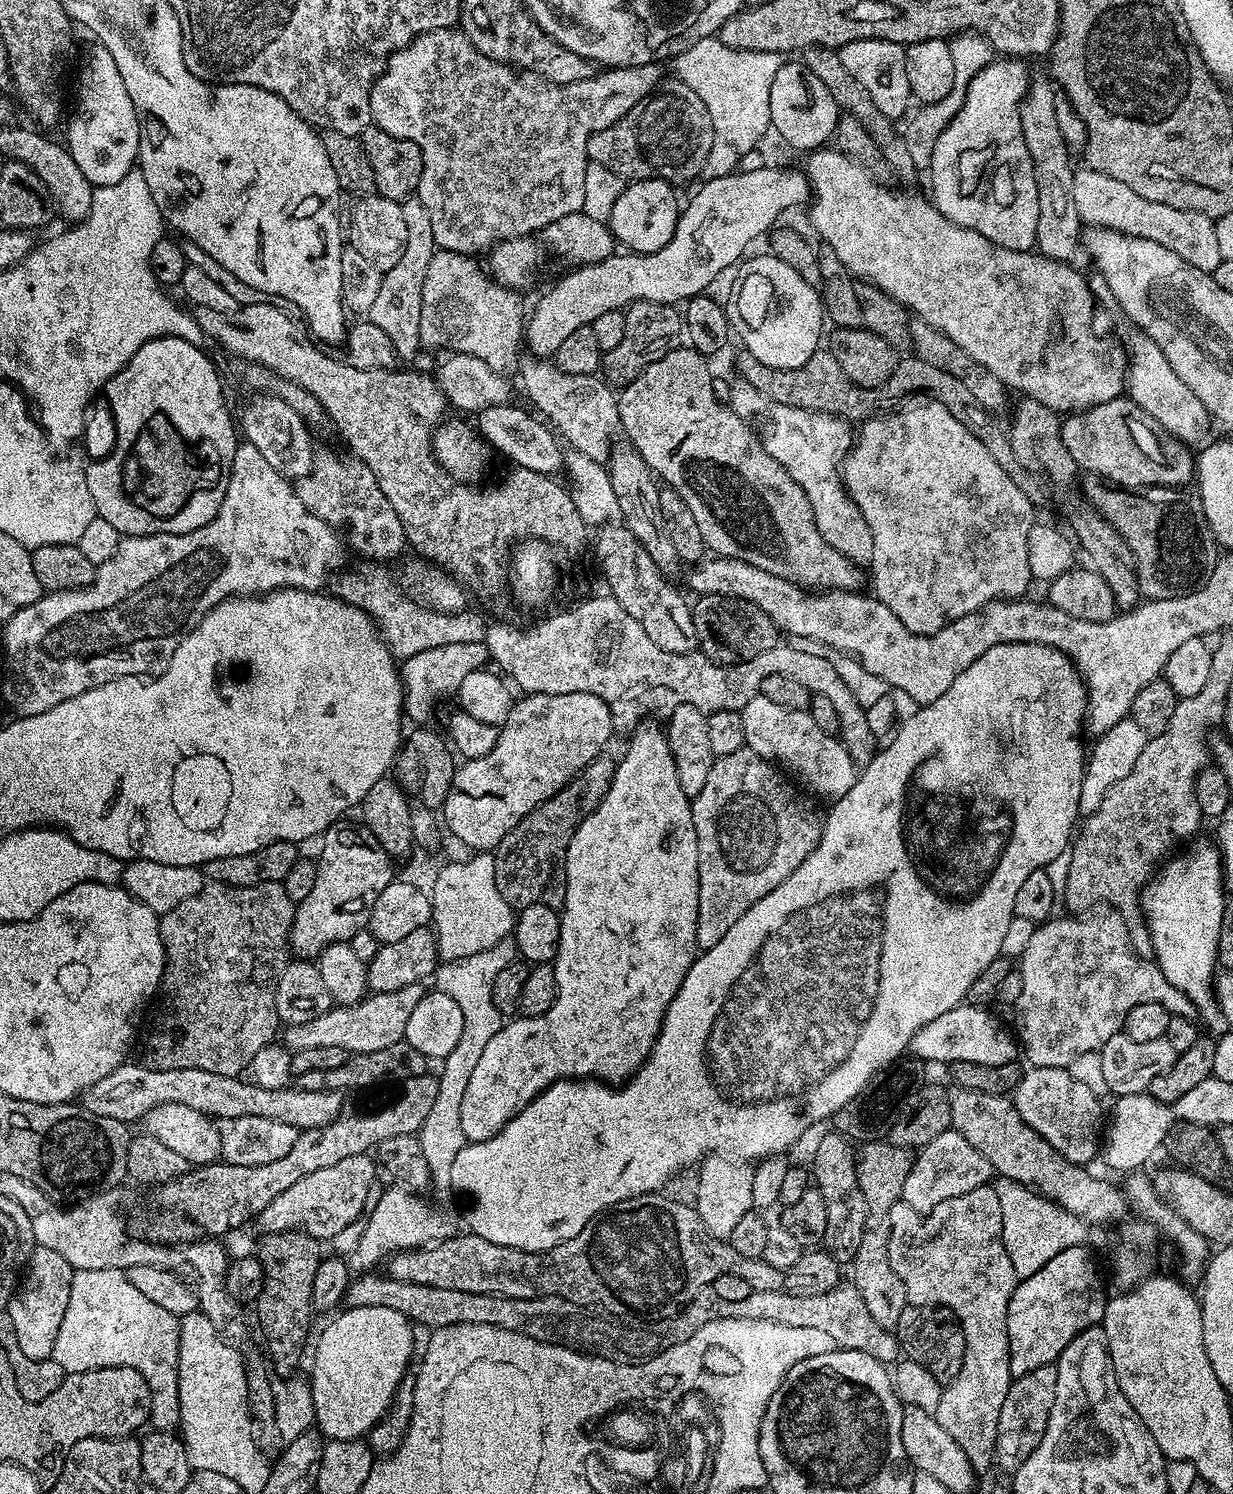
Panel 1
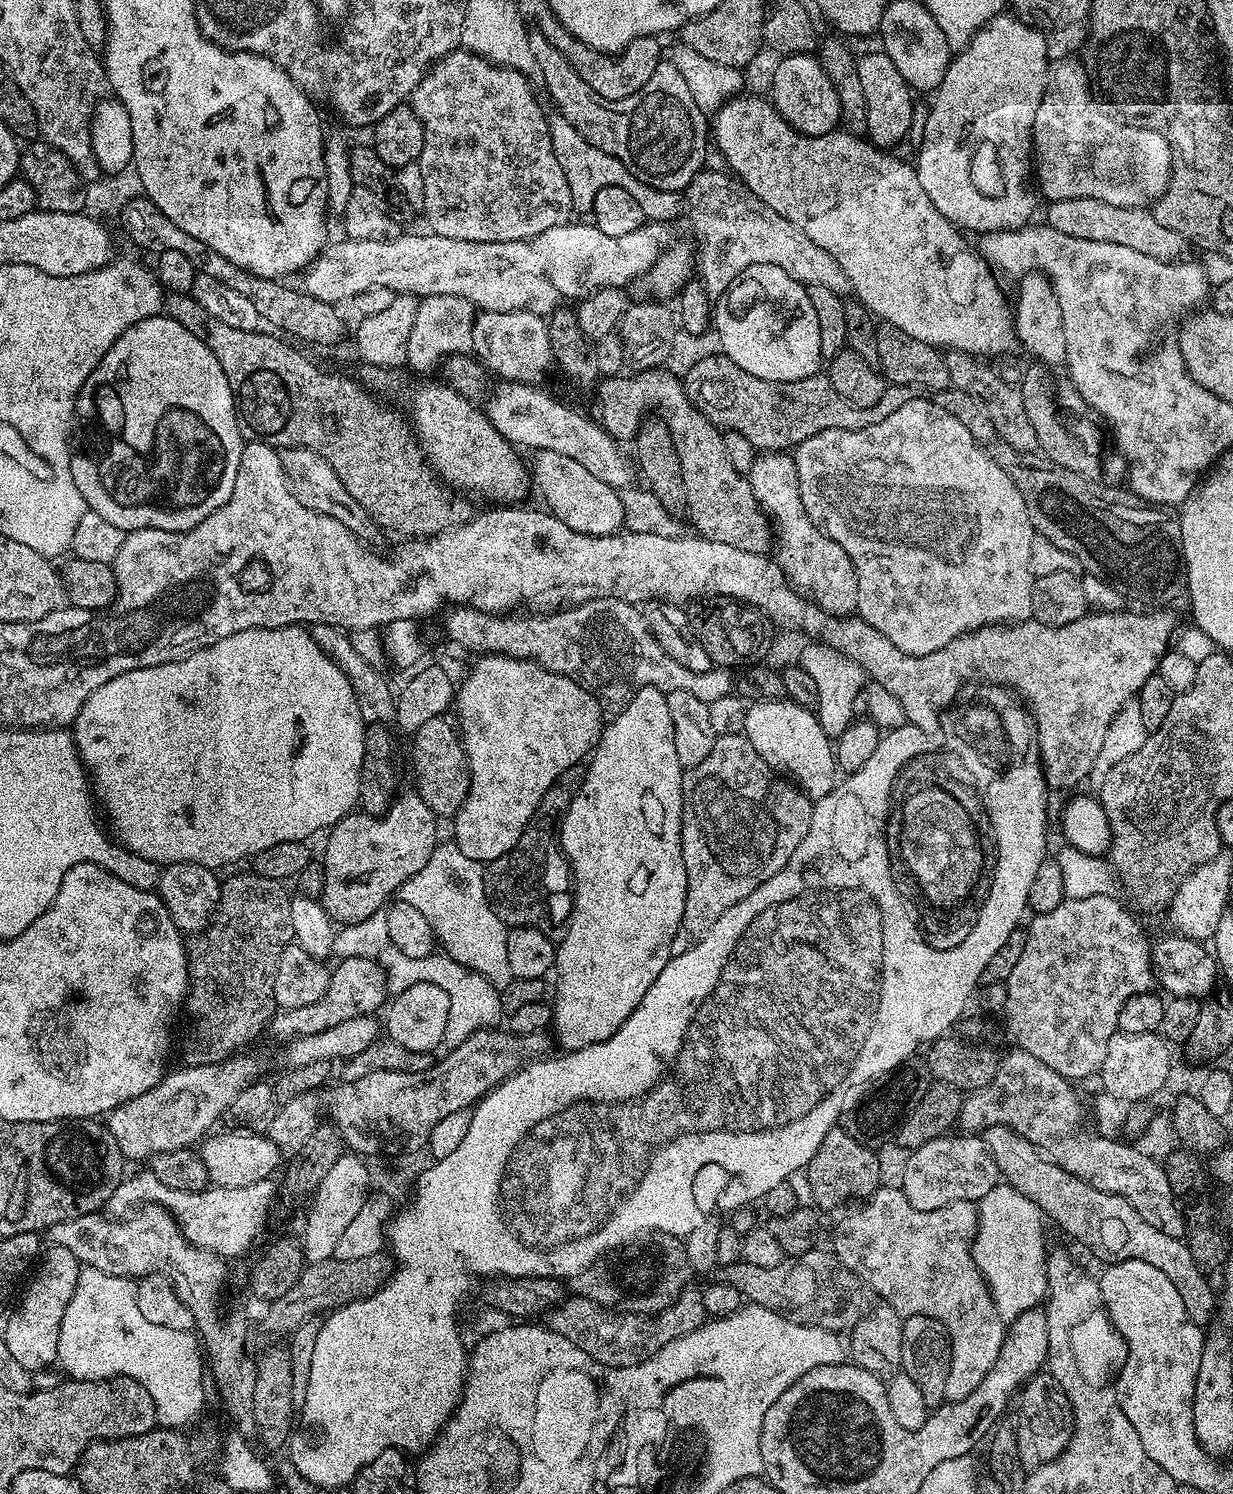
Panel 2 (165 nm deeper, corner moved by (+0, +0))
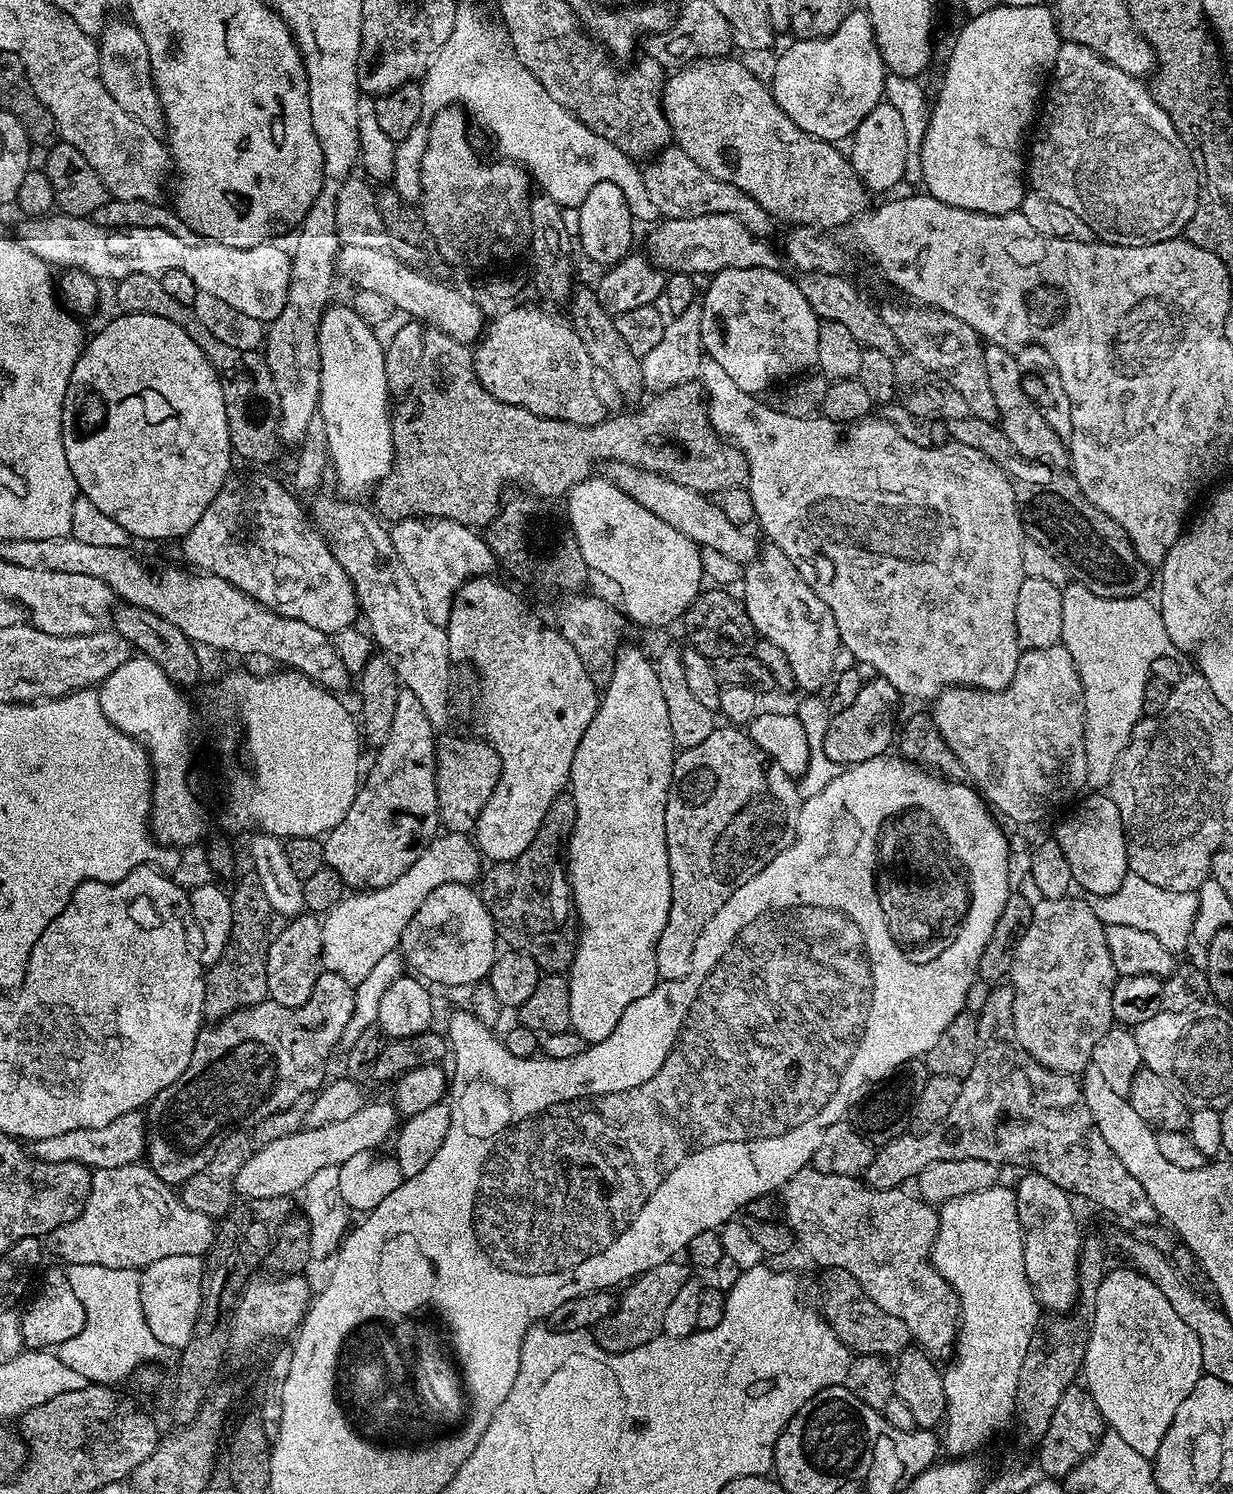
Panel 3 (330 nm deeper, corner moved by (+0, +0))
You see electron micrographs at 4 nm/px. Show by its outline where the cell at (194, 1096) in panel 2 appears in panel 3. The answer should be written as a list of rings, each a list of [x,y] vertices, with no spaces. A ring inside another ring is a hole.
[[[134,1110],[130,1114],[116,1116],[114,1122],[106,1122],[106,1126],[83,1128],[82,1130],[66,1130],[66,1134],[54,1134],[54,1138],[42,1138],[31,1141],[31,1155],[42,1162],[78,1162],[85,1164],[90,1170],[97,1168],[117,1168],[137,1163],[146,1152],[146,1116],[143,1111]]]

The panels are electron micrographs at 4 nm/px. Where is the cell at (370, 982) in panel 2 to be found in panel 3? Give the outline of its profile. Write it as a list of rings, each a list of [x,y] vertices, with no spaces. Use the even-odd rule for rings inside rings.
[[[321,971],[318,982],[314,986],[314,994],[310,994],[308,1001],[302,1006],[291,1008],[290,1006],[282,1006],[278,1002],[274,1002],[271,998],[265,998],[260,1004],[252,1004],[248,1008],[240,1008],[236,1012],[231,1012],[228,1016],[223,1016],[221,1020],[201,1027],[196,1033],[194,1050],[188,1053],[186,1070],[182,1070],[179,1078],[158,1092],[146,1108],[146,1163],[151,1168],[153,1174],[158,1178],[162,1178],[162,1182],[166,1182],[170,1186],[185,1184],[194,1174],[205,1171],[206,1156],[205,1153],[202,1154],[200,1151],[208,1143],[207,1148],[221,1134],[235,1129],[237,1126],[251,1126],[262,1122],[262,1118],[266,1118],[269,1114],[278,1114],[292,1104],[303,1101],[305,1099],[304,1095],[307,1097],[309,1094],[315,1093],[325,1083],[324,1063],[331,1058],[332,1047],[335,1049],[340,1043],[342,1034],[346,1030],[346,1022],[350,1022],[350,1014],[354,1010],[355,998],[356,993],[353,981],[342,978],[333,972]]]

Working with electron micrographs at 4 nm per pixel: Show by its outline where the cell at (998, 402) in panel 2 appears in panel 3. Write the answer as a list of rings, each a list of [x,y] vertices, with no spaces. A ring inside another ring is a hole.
[[[908,306],[912,308],[883,308],[879,309],[882,322],[890,326],[894,333],[899,351],[905,356],[914,358],[926,366],[934,374],[938,374],[962,398],[966,398],[971,415],[983,420],[997,419],[994,394],[990,394],[990,378],[986,378],[986,362],[984,361],[985,345],[982,337],[973,328],[966,326],[954,314],[946,314],[937,308],[927,306]]]

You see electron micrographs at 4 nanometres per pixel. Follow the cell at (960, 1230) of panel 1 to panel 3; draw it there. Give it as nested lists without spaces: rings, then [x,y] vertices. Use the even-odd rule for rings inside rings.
[[[814,1167],[803,1168],[798,1170],[798,1174],[794,1174],[794,1178],[790,1178],[790,1182],[786,1182],[782,1189],[782,1216],[789,1228],[792,1229],[792,1235],[797,1245],[804,1247],[804,1252],[816,1264],[821,1264],[821,1269],[841,1268],[846,1270],[846,1274],[850,1274],[858,1282],[858,1286],[862,1286],[862,1290],[873,1300],[878,1306],[882,1306],[882,1310],[886,1310],[886,1314],[894,1314],[894,1318],[902,1318],[902,1322],[906,1322],[909,1337],[923,1351],[927,1352],[933,1358],[951,1357],[954,1352],[954,1345],[958,1339],[958,1329],[962,1319],[962,1300],[955,1288],[949,1281],[945,1280],[944,1273],[930,1259],[934,1249],[937,1247],[936,1235],[940,1229],[940,1214],[933,1205],[927,1204],[926,1201],[920,1199],[919,1195],[913,1194],[911,1191],[905,1190],[903,1187],[891,1188],[890,1190],[878,1190],[877,1188],[869,1188],[867,1184],[861,1182],[855,1176],[839,1176],[838,1174],[822,1174]]]

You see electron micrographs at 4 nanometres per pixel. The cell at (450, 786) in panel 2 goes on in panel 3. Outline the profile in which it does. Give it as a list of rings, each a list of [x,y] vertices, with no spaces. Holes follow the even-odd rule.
[[[440,734],[436,737],[436,793],[438,794],[438,814],[440,815],[440,823],[449,832],[471,833],[475,829],[478,818],[482,814],[482,809],[486,806],[486,802],[490,802],[490,794],[494,794],[494,786],[498,786],[498,778],[500,777],[500,759],[494,750],[494,746],[483,738],[475,740],[472,736],[444,736],[448,734]]]

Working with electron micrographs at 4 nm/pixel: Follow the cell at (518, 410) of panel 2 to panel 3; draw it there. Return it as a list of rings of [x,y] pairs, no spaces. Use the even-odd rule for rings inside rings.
[[[637,464],[611,465],[611,479],[615,481],[619,490],[624,491],[636,503],[641,503],[646,510],[656,514],[668,525],[681,531],[682,534],[692,539],[693,542],[704,548],[713,548],[731,559],[731,561],[747,566],[757,559],[758,543],[756,544],[757,533],[747,532],[739,528],[718,505],[715,499],[709,498],[703,492],[695,492],[678,482],[674,482],[668,476],[660,476],[657,472],[651,472],[640,468]]]

